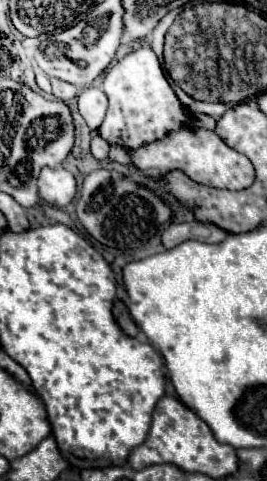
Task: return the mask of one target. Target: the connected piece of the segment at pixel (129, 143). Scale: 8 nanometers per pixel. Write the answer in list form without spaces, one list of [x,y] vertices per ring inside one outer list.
[[[139,47],[125,55],[115,67],[111,67],[103,79],[103,91],[109,99],[109,109],[99,127],[99,135],[109,145],[119,145],[127,151],[135,151],[191,125],[191,115],[171,89],[151,47]]]

